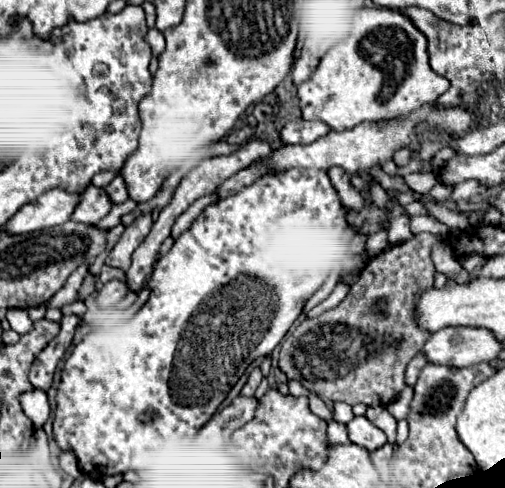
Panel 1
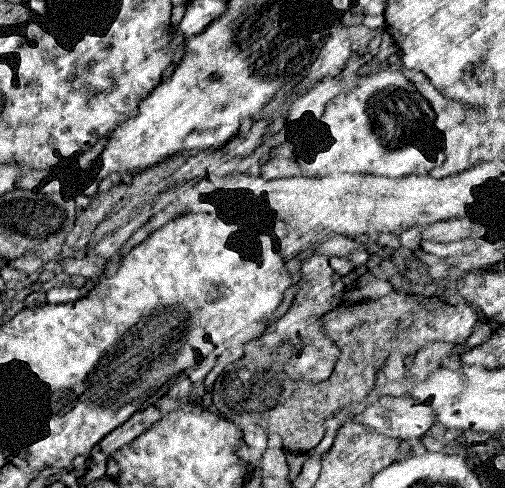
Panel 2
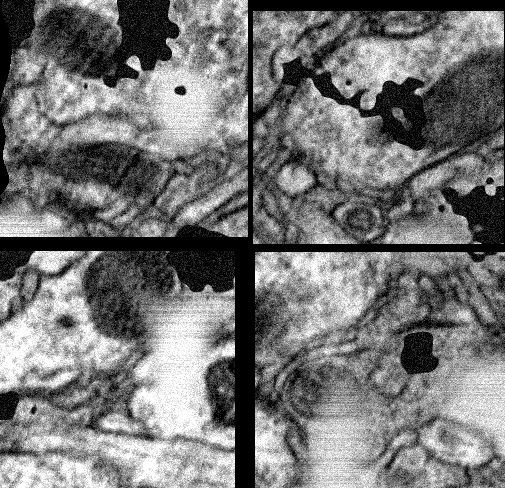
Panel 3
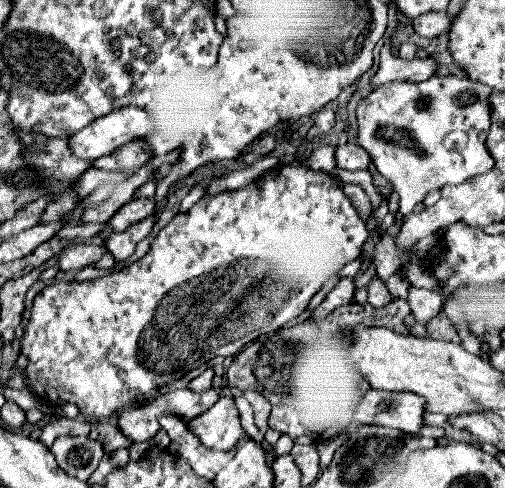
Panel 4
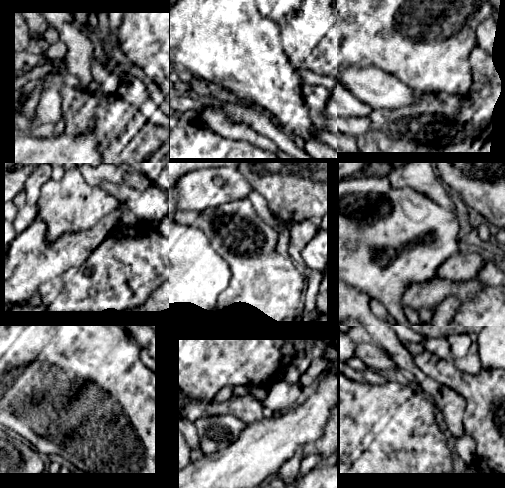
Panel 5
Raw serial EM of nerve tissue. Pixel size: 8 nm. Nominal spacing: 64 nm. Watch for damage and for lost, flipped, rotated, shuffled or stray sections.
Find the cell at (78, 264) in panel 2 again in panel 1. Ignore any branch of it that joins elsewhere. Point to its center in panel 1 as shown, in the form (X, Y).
(111, 293)

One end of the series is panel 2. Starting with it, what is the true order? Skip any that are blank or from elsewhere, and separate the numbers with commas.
2, 3, 1, 5, 4

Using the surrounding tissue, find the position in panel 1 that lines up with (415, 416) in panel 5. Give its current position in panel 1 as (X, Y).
(81, 373)

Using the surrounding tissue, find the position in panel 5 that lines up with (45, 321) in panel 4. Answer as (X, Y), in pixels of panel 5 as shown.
(417, 429)

